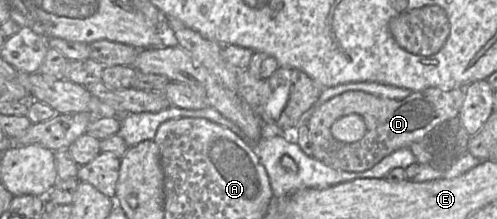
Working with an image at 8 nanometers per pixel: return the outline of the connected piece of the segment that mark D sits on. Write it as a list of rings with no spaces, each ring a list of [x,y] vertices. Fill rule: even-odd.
[[[430,87],[412,91],[403,99],[383,98],[358,90],[338,94],[319,106],[308,120],[313,157],[336,170],[369,170],[394,151],[409,148],[411,144],[419,142],[440,123],[459,116],[465,98],[464,89],[444,90]],[[349,114],[360,115],[366,125],[363,138],[352,143],[339,141],[331,133],[332,124]]]

